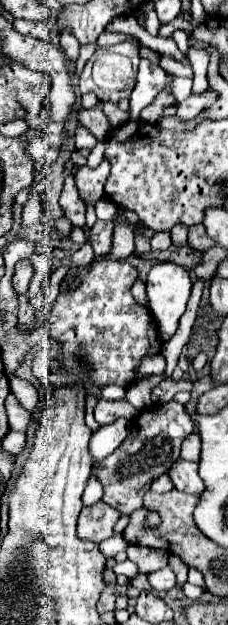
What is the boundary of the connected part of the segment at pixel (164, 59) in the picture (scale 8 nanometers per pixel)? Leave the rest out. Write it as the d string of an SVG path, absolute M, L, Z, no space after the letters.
M159 56L159 66L165 70L165 72L169 72L169 74L173 74L173 76L185 76L185 78L193 78L193 70L191 70L191 66L189 64L181 64L181 62L177 62L177 60L173 60L171 56Z

